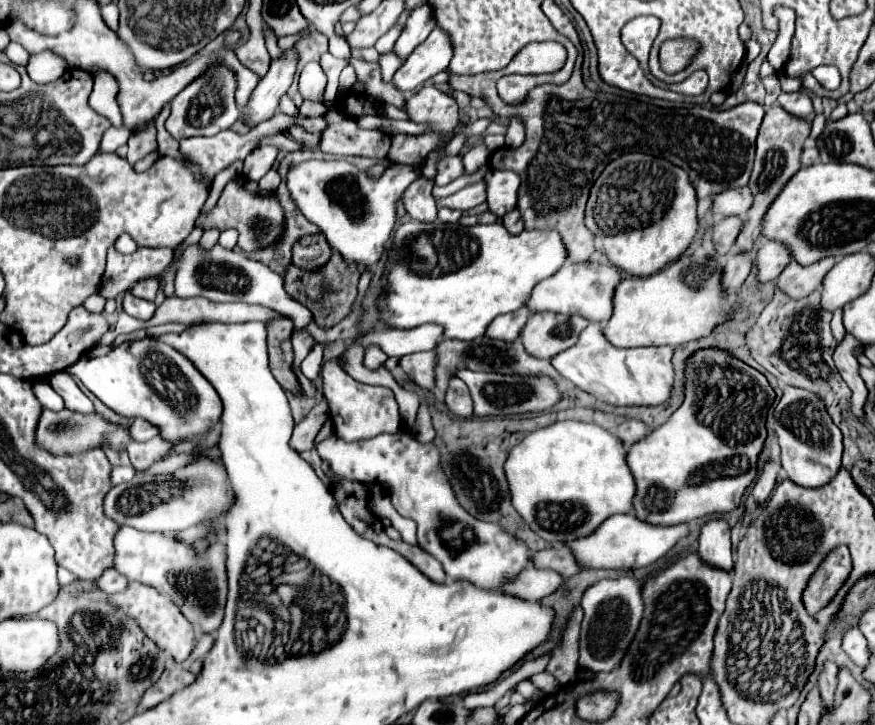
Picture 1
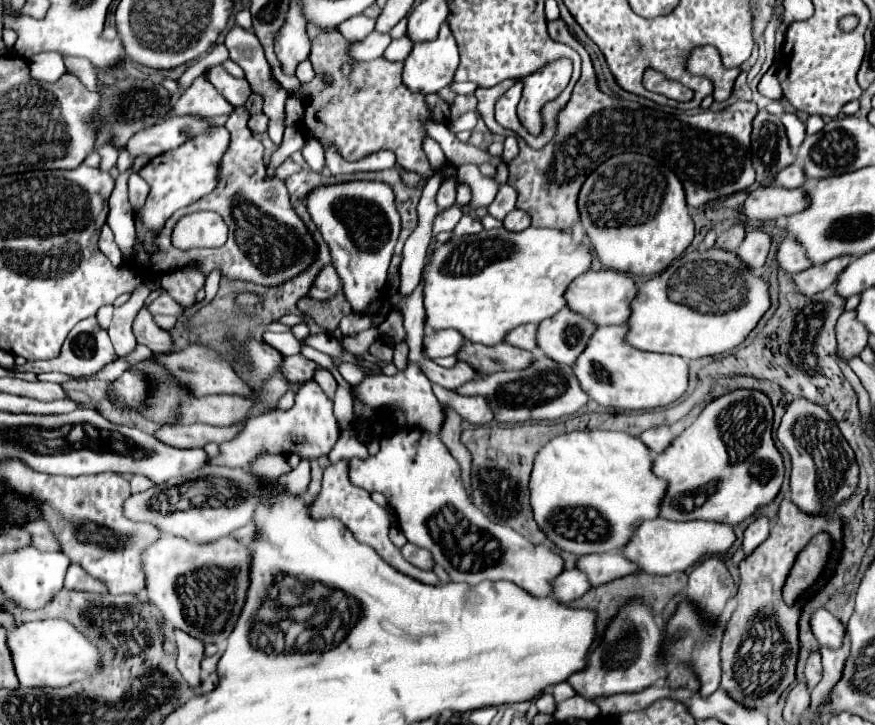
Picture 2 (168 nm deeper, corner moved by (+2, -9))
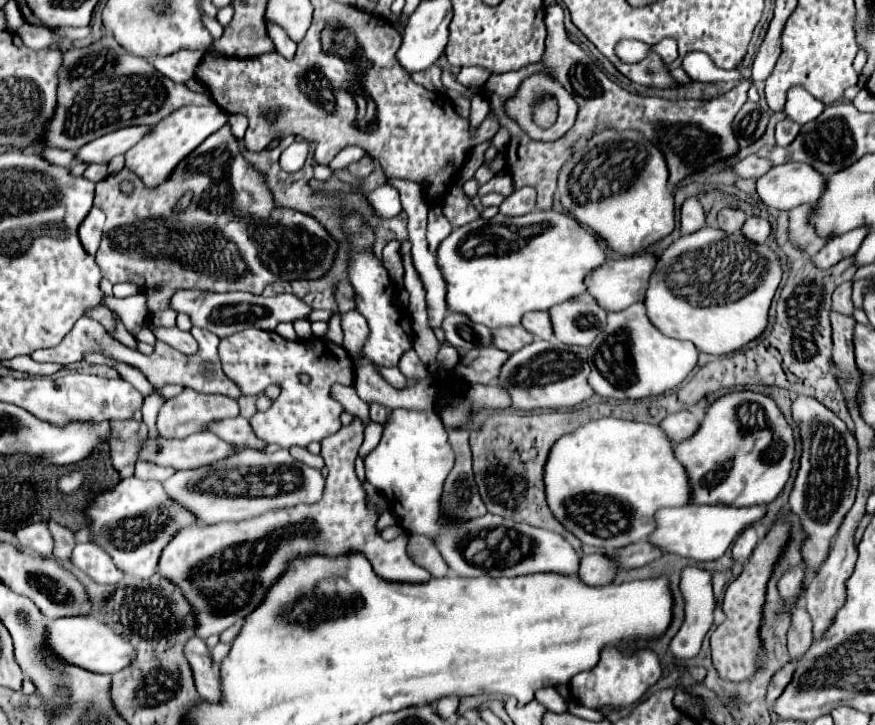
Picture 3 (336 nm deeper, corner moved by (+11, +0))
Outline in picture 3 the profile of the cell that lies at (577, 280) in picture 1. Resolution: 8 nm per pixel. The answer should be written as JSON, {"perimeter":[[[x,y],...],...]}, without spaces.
{"perimeter":[[[649,253],[621,257],[621,259],[609,259],[585,277],[585,289],[593,299],[597,299],[599,307],[605,307],[605,311],[609,311],[609,313],[621,311],[645,297],[647,279],[649,279],[653,267],[655,267],[655,257]]]}

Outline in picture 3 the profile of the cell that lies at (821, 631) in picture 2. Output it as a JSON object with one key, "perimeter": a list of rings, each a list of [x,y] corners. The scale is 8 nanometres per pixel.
{"perimeter":[[[795,567],[793,571],[785,573],[779,581],[779,593],[783,599],[793,599],[797,591],[801,591],[801,583],[805,583],[805,571],[801,567]]]}

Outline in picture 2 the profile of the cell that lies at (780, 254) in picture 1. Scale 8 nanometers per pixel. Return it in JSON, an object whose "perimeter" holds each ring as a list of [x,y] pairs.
{"perimeter":[[[786,236],[784,242],[778,246],[776,260],[778,260],[778,266],[786,268],[790,274],[802,272],[802,270],[812,266],[812,262],[806,256],[804,246],[796,238],[792,238],[792,236]]]}

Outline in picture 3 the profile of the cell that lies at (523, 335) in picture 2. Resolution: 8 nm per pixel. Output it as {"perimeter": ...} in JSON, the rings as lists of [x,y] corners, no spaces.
{"perimeter":[[[545,311],[541,313],[529,313],[523,315],[521,319],[521,327],[525,327],[525,331],[529,331],[531,335],[535,335],[537,339],[553,339],[553,331],[551,331],[551,323],[549,323],[549,315]]]}

